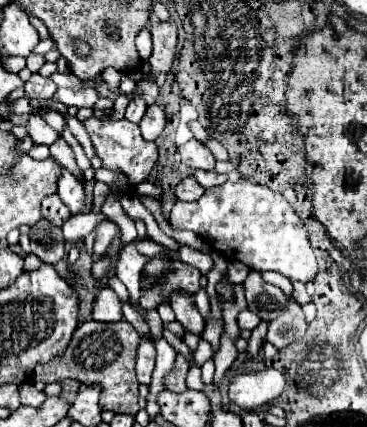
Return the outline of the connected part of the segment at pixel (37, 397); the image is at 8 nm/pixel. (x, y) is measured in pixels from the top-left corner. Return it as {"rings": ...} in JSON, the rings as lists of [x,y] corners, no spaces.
{"rings":[[[20,382],[20,384],[18,384],[18,390],[20,390],[20,402],[22,402],[22,404],[40,406],[40,404],[46,400],[44,392],[38,392],[38,390],[34,388],[34,384],[30,384],[30,382]]]}

